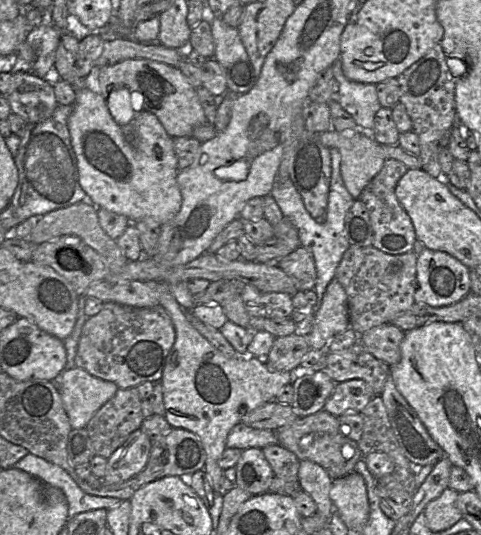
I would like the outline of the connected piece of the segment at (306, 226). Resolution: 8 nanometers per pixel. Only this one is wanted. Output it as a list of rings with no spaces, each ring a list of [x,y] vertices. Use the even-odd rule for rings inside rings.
[[[330,148],[331,154],[331,180],[328,194],[327,211],[324,222],[317,222],[306,210],[303,200],[288,179],[283,183],[276,183],[271,191],[271,195],[274,197],[276,203],[284,217],[287,217],[295,225],[298,231],[300,245],[307,248],[313,254],[317,279],[314,286],[314,291],[317,295],[316,304],[310,310],[310,313],[305,319],[297,324],[296,331],[294,333],[302,334],[306,337],[306,334],[310,331],[315,314],[320,308],[322,303],[324,292],[335,277],[336,268],[341,261],[344,252],[349,248],[349,242],[346,237],[345,218],[348,210],[352,206],[355,198],[346,189],[342,175],[341,175],[341,154],[337,148]]]

